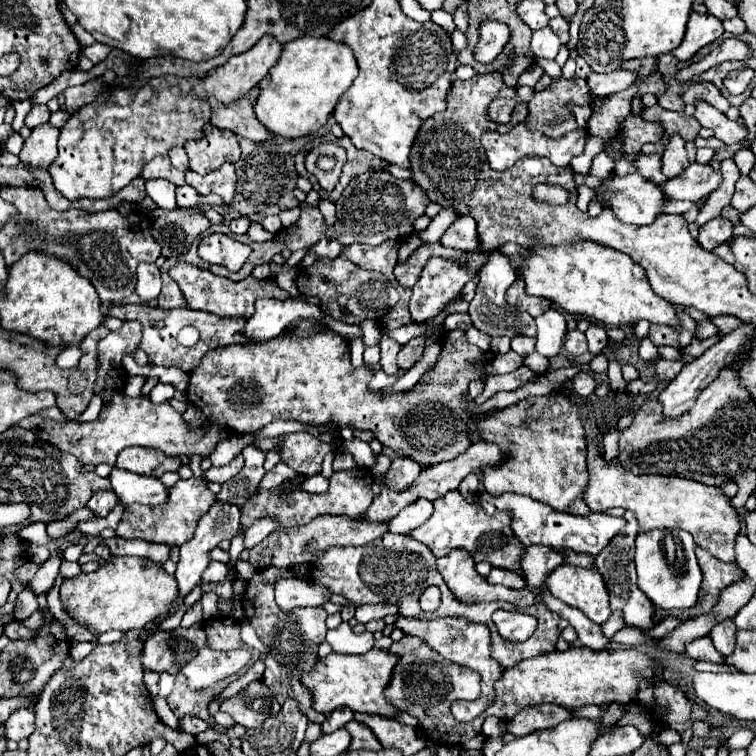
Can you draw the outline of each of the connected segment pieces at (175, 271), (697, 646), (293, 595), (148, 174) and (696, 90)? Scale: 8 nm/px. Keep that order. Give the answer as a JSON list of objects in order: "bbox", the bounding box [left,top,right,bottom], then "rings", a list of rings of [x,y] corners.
[{"bbox":[170,262,266,316],"rings":[[[176,262],[172,268],[170,268],[170,278],[180,286],[186,302],[188,302],[188,308],[192,310],[208,310],[208,312],[214,312],[218,316],[252,316],[254,312],[254,302],[256,298],[260,296],[266,296],[266,280],[258,280],[254,276],[248,276],[240,282],[232,282],[228,278],[220,278],[220,276],[214,276],[212,272],[204,270],[204,268],[196,268],[188,262]]]},{"bbox":[688,636,724,664],"rings":[[[704,636],[704,638],[690,642],[688,644],[688,656],[694,660],[708,660],[708,662],[716,662],[716,664],[724,662],[724,656],[714,648],[710,636]]]},{"bbox":[274,578,330,612],"rings":[[[298,578],[276,580],[274,592],[276,592],[276,604],[284,612],[290,612],[294,608],[306,608],[306,606],[322,606],[330,596],[328,588]]]},{"bbox":[142,156,184,186],"rings":[[[156,156],[156,158],[152,158],[152,160],[144,166],[144,170],[142,170],[142,178],[144,178],[144,180],[150,180],[150,178],[166,178],[166,180],[174,182],[176,186],[182,186],[182,184],[184,184],[184,172],[176,170],[166,156]]]},{"bbox":[682,84,730,112],"rings":[[[692,84],[682,98],[686,104],[696,104],[696,100],[704,100],[720,112],[726,112],[730,108],[730,102],[714,88],[714,84]]]}]

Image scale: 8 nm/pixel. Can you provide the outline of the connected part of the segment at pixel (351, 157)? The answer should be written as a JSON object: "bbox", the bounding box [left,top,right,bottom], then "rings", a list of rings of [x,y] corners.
{"bbox":[336,136,386,190],"rings":[[[348,136],[336,140],[338,146],[342,146],[346,150],[346,164],[342,168],[342,176],[338,180],[338,190],[342,186],[346,186],[346,182],[358,174],[364,174],[364,172],[370,172],[370,170],[382,170],[386,166],[386,162],[382,162],[378,156],[372,156],[370,152],[362,152],[358,150],[350,140]]]}

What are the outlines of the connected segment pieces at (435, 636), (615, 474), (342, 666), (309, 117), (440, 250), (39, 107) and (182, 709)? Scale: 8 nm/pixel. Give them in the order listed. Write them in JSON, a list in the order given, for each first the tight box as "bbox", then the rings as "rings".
[{"bbox":[394,616,502,722],"rings":[[[398,616],[398,620],[394,622],[396,628],[400,628],[404,634],[410,636],[418,636],[424,642],[428,642],[438,654],[442,654],[444,658],[462,664],[466,668],[472,668],[481,675],[481,694],[474,702],[464,702],[464,700],[456,700],[456,704],[452,704],[452,716],[458,722],[472,722],[478,714],[482,714],[494,700],[496,696],[494,683],[500,674],[502,674],[502,666],[494,662],[494,658],[490,656],[490,630],[484,624],[476,624],[464,618],[434,618],[434,620],[416,620],[416,618],[404,618]]]},{"bbox":[584,440,742,562],"rings":[[[600,440],[588,442],[586,464],[590,478],[584,490],[584,502],[592,512],[606,512],[608,508],[620,506],[634,512],[640,530],[684,528],[694,536],[694,542],[712,552],[712,556],[722,562],[734,562],[734,542],[742,522],[730,506],[730,498],[720,494],[718,488],[678,476],[634,476],[624,470],[616,458],[610,462],[602,458]]]},{"bbox":[302,648,396,716],"rings":[[[372,648],[362,656],[346,656],[332,652],[326,658],[318,658],[310,672],[302,672],[302,682],[312,692],[312,708],[322,714],[330,714],[340,706],[348,706],[352,712],[394,716],[396,708],[384,698],[384,688],[390,682],[392,668],[396,666],[396,654],[388,650]]]},{"bbox":[254,38,358,140],"rings":[[[298,38],[284,44],[284,52],[270,76],[268,88],[254,104],[254,114],[272,134],[294,140],[310,136],[326,124],[336,102],[358,76],[358,64],[346,44],[328,38]]]},{"bbox":[394,244,466,288],"rings":[[[422,244],[406,262],[400,262],[400,264],[394,268],[396,280],[398,280],[404,288],[412,288],[412,286],[418,282],[420,272],[422,272],[426,260],[432,258],[432,256],[464,260],[466,252],[460,252],[460,250],[454,250],[454,248],[444,248],[442,244]]]},{"bbox":[26,104,50,128],"rings":[[[34,104],[32,110],[30,110],[30,114],[28,114],[28,118],[26,118],[26,126],[34,128],[38,124],[48,122],[48,118],[50,118],[50,108],[44,106],[44,104]]]},{"bbox":[168,674,210,720],"rings":[[[178,674],[174,692],[168,696],[168,706],[178,718],[190,714],[190,716],[198,716],[202,720],[208,720],[210,714],[208,714],[208,698],[206,696],[208,694],[204,694],[204,692],[190,690],[186,684],[186,676]]]}]

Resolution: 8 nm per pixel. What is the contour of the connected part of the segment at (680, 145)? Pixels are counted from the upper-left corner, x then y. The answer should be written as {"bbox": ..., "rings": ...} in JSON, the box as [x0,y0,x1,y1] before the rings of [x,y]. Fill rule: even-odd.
{"bbox":[662,136,690,178],"rings":[[[672,136],[662,156],[662,172],[668,178],[676,178],[680,176],[680,172],[684,172],[684,168],[688,168],[688,164],[690,162],[684,148],[684,140],[680,136]]]}

